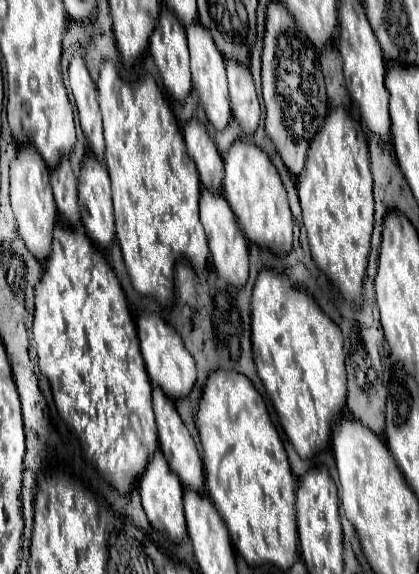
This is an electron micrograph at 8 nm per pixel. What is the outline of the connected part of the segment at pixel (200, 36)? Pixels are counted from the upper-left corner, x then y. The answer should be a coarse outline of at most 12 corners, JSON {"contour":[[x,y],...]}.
{"contour":[[187,28],[193,88],[209,122],[231,118],[225,58],[209,30]]}

